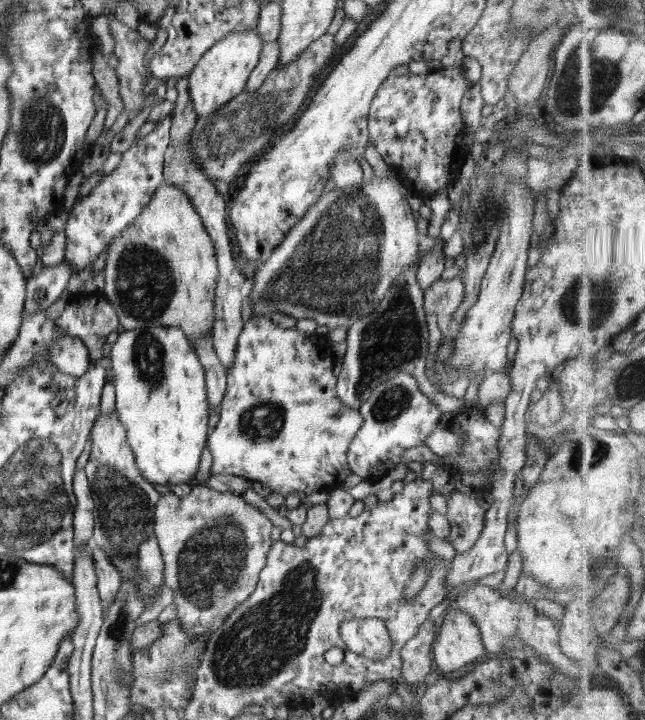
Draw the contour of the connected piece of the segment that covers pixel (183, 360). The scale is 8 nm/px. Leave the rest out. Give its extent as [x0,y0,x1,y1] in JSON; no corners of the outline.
[112,326,208,490]

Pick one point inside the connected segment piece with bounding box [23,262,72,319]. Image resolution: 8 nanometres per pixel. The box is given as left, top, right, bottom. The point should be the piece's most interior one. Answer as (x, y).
(42, 291)

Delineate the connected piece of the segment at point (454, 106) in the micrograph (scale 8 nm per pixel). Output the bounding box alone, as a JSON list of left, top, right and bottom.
[367,57,472,197]

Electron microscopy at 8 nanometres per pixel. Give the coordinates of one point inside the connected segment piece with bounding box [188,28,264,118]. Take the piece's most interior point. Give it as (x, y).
(222, 72)

